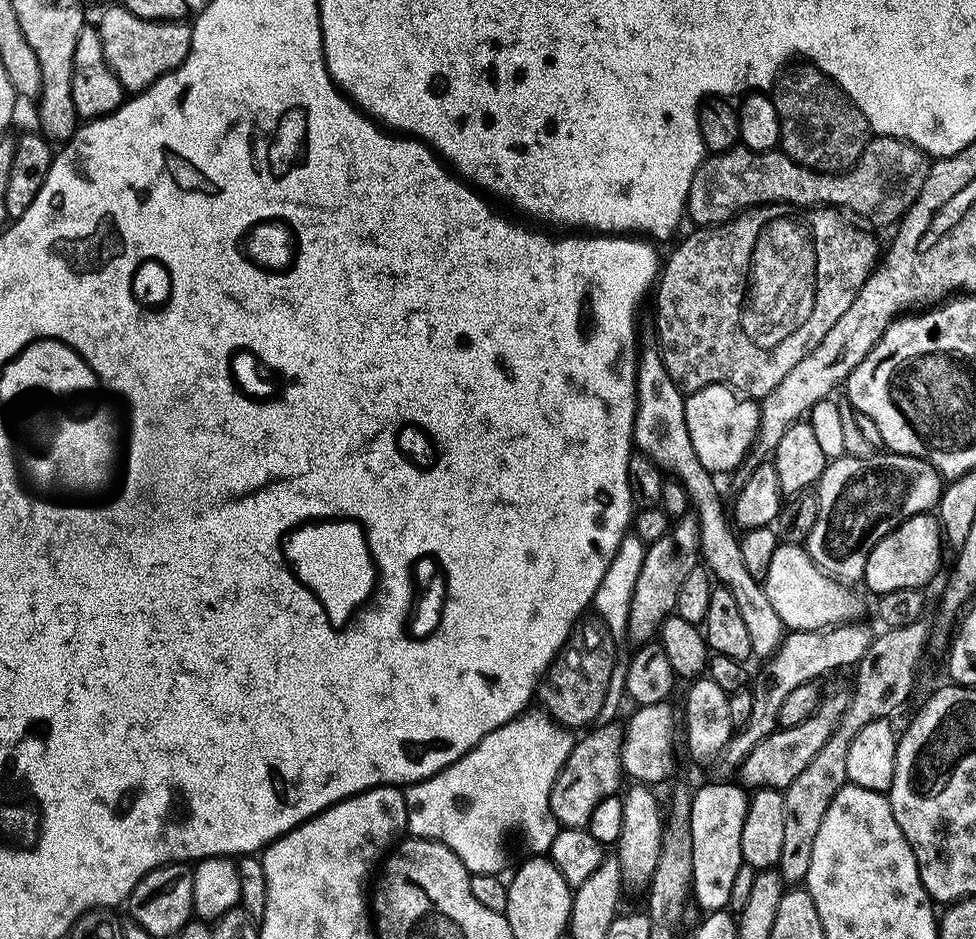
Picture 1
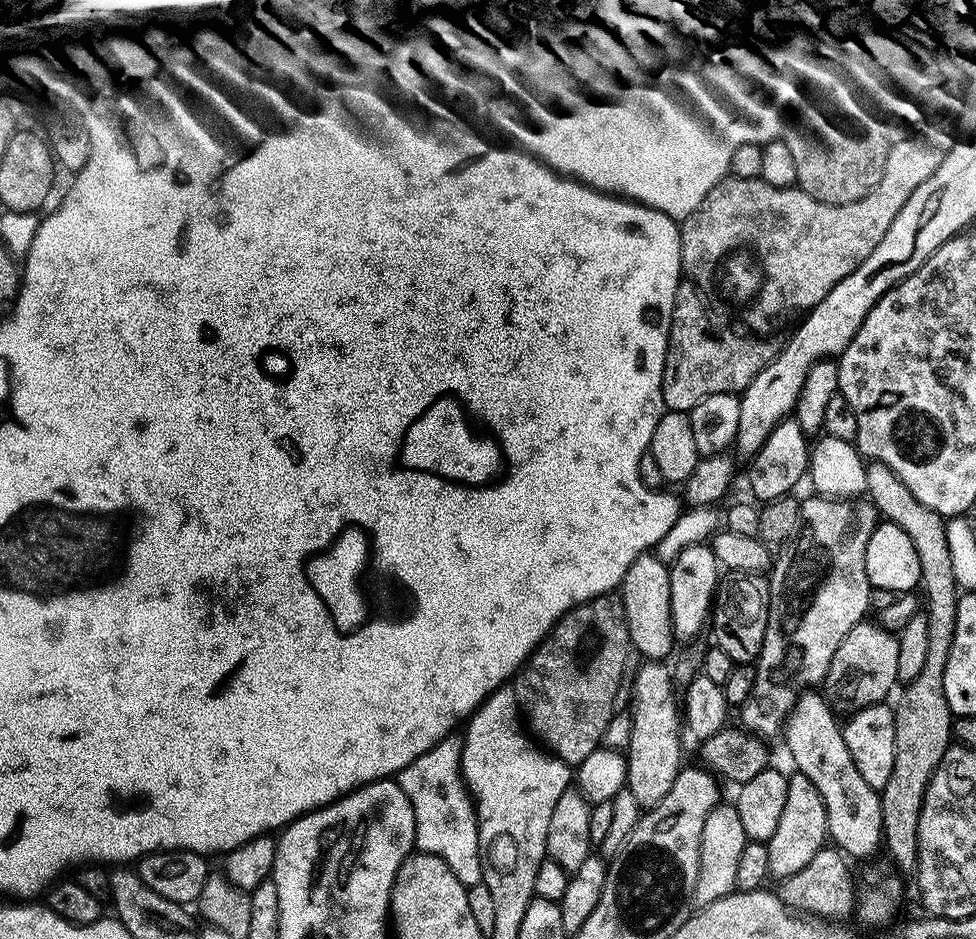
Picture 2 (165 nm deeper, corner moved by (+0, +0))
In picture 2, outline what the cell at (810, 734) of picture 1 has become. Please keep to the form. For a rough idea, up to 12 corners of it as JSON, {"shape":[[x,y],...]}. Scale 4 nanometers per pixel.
{"shape":[[879,623],[846,634],[822,685],[840,714],[901,683],[899,639]]}

